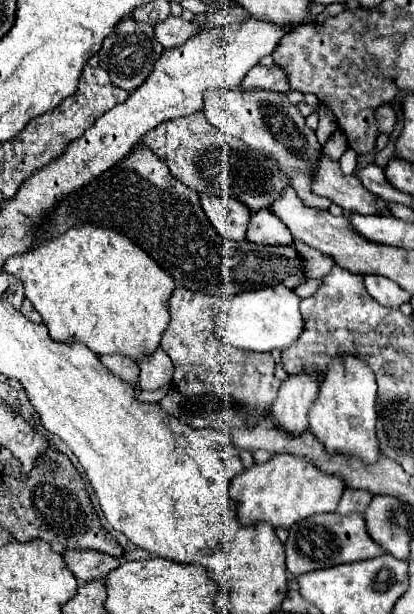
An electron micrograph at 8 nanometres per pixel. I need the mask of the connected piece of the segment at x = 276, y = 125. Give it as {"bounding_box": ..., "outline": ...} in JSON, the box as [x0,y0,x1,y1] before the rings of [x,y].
{"bounding_box":[203,86,331,210],"outline":[[[241,86],[217,92],[205,92],[205,108],[203,108],[209,124],[223,130],[225,134],[243,140],[251,150],[259,150],[277,160],[277,164],[291,176],[293,188],[305,206],[327,210],[331,202],[327,198],[315,196],[311,192],[311,170],[317,166],[321,156],[321,146],[311,128],[305,126],[305,118],[299,108],[289,102],[289,98],[281,92],[265,92],[257,88],[257,92],[245,92]]]}

